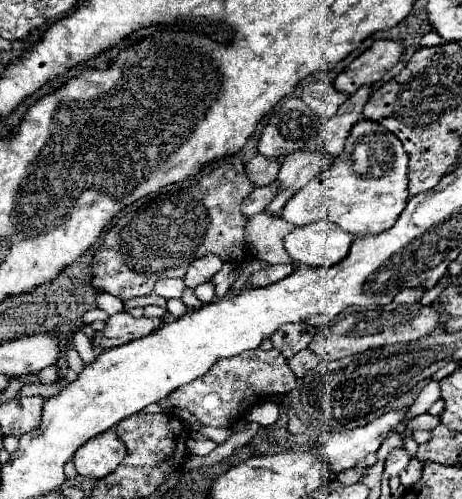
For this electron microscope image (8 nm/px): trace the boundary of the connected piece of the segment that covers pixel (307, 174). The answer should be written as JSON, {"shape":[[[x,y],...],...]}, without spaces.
{"shape":[[[297,151],[297,153],[287,155],[281,161],[281,171],[277,177],[277,183],[279,183],[277,195],[273,197],[265,213],[279,215],[287,199],[291,199],[293,193],[297,193],[303,185],[307,185],[307,181],[311,181],[319,171],[323,171],[331,161],[333,157],[319,155],[319,153],[299,153]]]}

